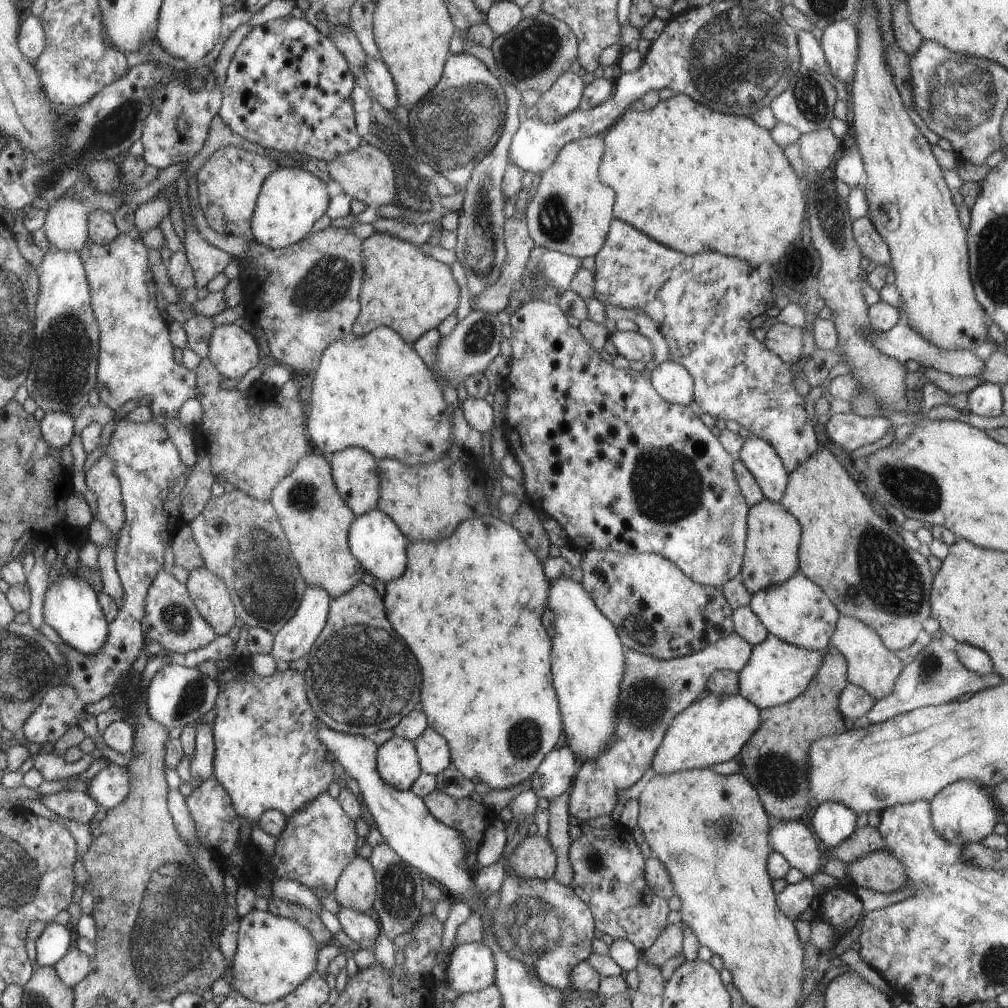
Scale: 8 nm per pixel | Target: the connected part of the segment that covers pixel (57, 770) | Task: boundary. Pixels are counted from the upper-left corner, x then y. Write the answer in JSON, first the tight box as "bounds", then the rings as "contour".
{"bounds":[32,754,95,781],"contour":[[[39,754],[37,756],[32,756],[34,759],[34,767],[40,770],[43,774],[44,780],[56,781],[59,779],[67,779],[71,776],[75,776],[89,770],[91,764],[95,758],[93,754],[87,754],[79,760],[69,764],[67,760],[64,760],[64,756],[55,756],[55,754]]]}

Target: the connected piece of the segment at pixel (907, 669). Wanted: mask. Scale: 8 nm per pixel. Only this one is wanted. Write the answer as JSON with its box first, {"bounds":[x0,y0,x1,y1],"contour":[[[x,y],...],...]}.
{"bounds":[865,639,1003,724],"contour":[[[931,639],[929,644],[923,646],[913,660],[903,666],[902,672],[899,672],[898,679],[895,680],[894,687],[887,696],[881,700],[875,701],[874,706],[865,715],[871,724],[879,724],[897,716],[914,710],[915,708],[925,707],[928,705],[941,705],[949,703],[959,696],[959,694],[974,694],[983,690],[1001,684],[1003,679],[991,674],[989,678],[981,678],[977,674],[965,669],[965,666],[959,662],[955,650],[948,650],[940,639]]]}

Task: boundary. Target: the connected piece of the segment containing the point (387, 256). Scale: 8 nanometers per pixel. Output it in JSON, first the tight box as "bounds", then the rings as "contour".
{"bounds":[354,232,459,345],"contour":[[[375,232],[373,236],[363,240],[364,276],[361,294],[362,312],[358,323],[354,326],[354,335],[365,336],[377,328],[388,327],[397,332],[407,345],[413,345],[457,308],[459,288],[451,270],[445,264],[431,258],[419,248],[419,244],[411,244],[398,237],[383,232]]]}

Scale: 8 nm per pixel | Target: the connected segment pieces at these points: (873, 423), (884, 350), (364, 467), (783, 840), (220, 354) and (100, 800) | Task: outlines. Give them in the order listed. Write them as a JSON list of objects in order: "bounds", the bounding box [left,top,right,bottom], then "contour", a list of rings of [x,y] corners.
[{"bounds":[824,413,895,453],"contour":[[[852,413],[833,414],[824,423],[829,438],[846,453],[872,444],[886,434],[888,429],[895,429],[885,417],[855,416]]]},{"bounds":[865,321,983,378],"contour":[[[902,321],[889,331],[869,332],[865,338],[867,338],[867,342],[869,342],[873,348],[877,348],[877,350],[881,352],[882,356],[893,358],[897,360],[897,362],[901,362],[901,364],[913,360],[913,362],[916,362],[920,366],[933,368],[933,370],[937,370],[937,372],[949,374],[949,376],[953,377],[973,376],[973,378],[975,378],[975,376],[979,376],[981,370],[983,370],[983,361],[977,358],[973,352],[964,349],[941,350],[941,348],[929,344],[927,340],[924,340],[915,332],[912,332],[911,328]]]},{"bounds":[330,447,380,517],"contour":[[[349,447],[330,456],[333,477],[343,500],[357,517],[379,508],[380,461],[360,447]]]},{"bounds":[769,820,821,878],"contour":[[[791,820],[771,824],[769,846],[803,877],[810,878],[820,869],[821,854],[815,836],[801,822]]]},{"bounds":[209,323,259,379],"contour":[[[244,323],[216,326],[211,336],[209,359],[225,379],[241,379],[259,364],[259,344]]]},{"bounds":[87,763,130,809],"contour":[[[110,763],[91,779],[87,794],[105,809],[115,809],[129,796],[130,781],[127,766]]]}]

